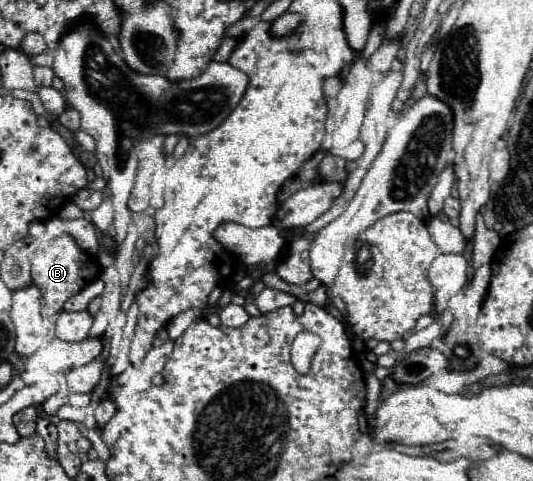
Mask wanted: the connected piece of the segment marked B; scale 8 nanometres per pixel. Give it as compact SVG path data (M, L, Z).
M71 236L55 238L43 252L35 254L33 260L31 260L33 284L41 290L43 298L45 298L45 304L53 312L61 312L65 300L75 296L87 284L85 268L87 268L87 254L75 244L75 240Z

